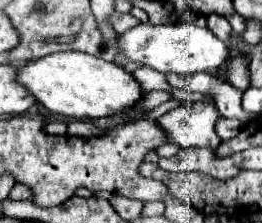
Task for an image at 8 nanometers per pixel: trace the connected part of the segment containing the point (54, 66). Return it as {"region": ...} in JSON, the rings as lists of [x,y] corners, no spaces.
{"region":[[[57,52],[19,68],[19,80],[49,112],[67,118],[107,118],[117,116],[143,100],[145,92],[123,66],[105,62],[91,54]]]}

